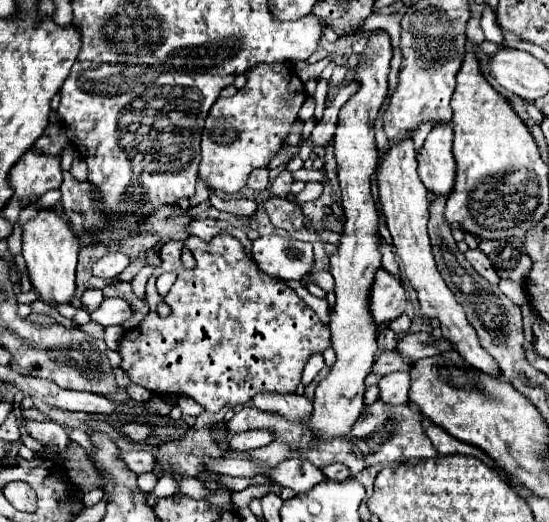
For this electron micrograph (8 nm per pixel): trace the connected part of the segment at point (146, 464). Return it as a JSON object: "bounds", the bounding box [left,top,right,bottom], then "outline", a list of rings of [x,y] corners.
{"bounds":[122,451,156,473],"outline":[[[128,451],[128,453],[122,453],[122,459],[126,461],[128,469],[134,471],[134,473],[152,471],[152,467],[156,463],[156,459],[146,451]]]}

